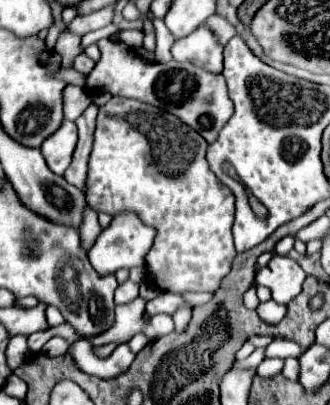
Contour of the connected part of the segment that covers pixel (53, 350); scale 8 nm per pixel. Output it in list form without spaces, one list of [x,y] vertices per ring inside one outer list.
[[[54,337],[54,339],[50,339],[50,343],[46,343],[44,347],[42,347],[42,353],[46,353],[46,355],[50,355],[50,357],[58,357],[58,355],[64,355],[66,351],[68,351],[68,343],[66,343],[66,339],[62,339],[62,337]]]

